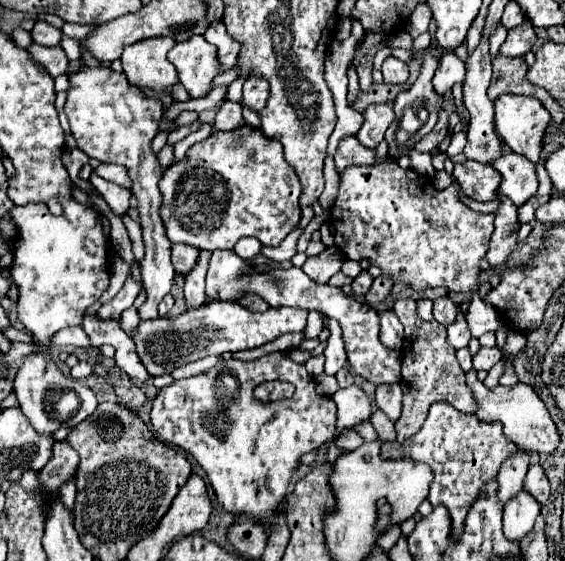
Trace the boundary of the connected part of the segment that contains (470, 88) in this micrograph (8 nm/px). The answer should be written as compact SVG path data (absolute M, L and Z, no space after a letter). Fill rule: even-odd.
M482 39L476 51L466 59L466 79L464 79L464 105L470 113L470 125L468 125L468 143L464 147L464 155L468 159L480 161L480 163L492 163L498 157L504 155L504 145L500 137L494 131L492 117L494 117L494 105L486 95L486 89L490 85L490 75L492 75L492 61L488 55L488 41Z

